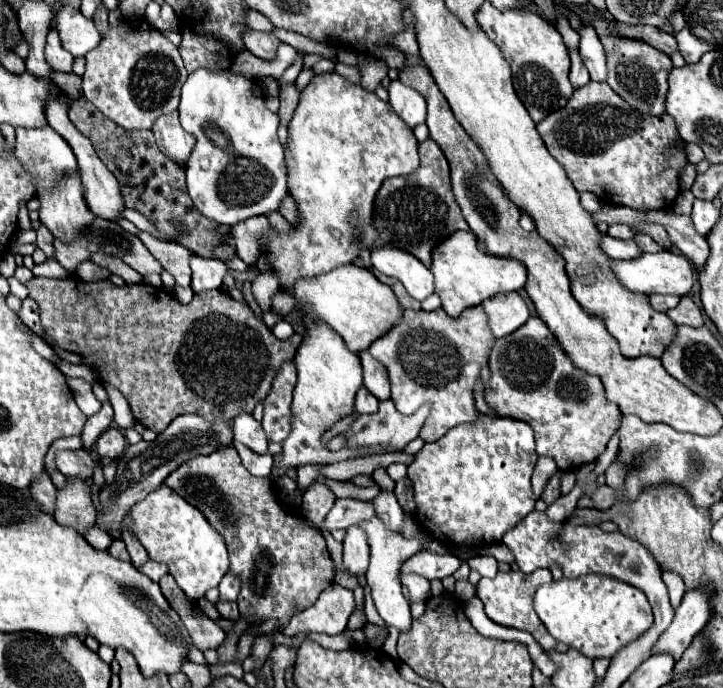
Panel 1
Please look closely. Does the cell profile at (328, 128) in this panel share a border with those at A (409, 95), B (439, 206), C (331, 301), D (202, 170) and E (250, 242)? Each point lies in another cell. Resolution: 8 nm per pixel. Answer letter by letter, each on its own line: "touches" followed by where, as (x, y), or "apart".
A: touches (399, 115)
B: touches (380, 187)
C: touches (320, 274)
D: touches (286, 170)
E: touches (261, 240)

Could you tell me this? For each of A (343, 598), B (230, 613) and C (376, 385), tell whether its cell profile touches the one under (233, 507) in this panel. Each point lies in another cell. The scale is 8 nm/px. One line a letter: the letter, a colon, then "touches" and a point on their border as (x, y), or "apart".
A: touches (307, 607)
B: touches (238, 607)
C: apart

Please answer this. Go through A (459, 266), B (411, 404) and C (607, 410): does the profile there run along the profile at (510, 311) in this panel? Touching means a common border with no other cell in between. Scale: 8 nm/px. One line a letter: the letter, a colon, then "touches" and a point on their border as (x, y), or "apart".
A: touches (496, 294)
B: touches (488, 321)
C: touches (515, 329)

